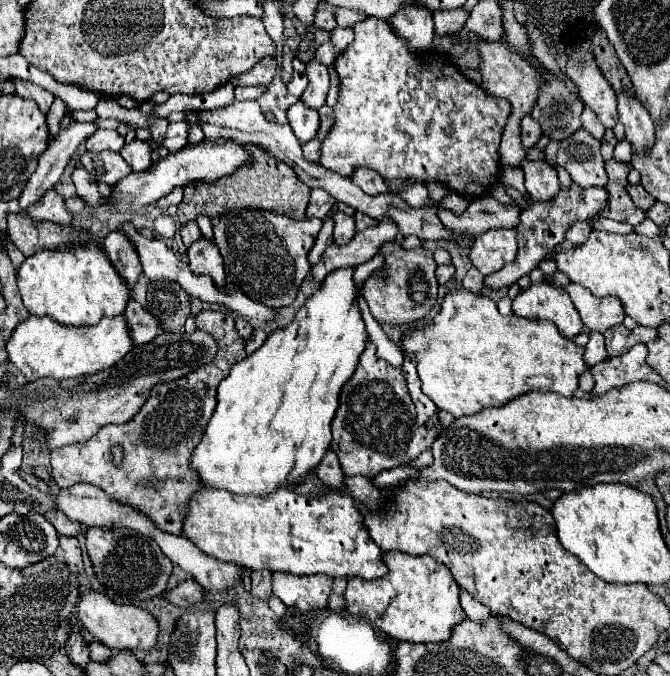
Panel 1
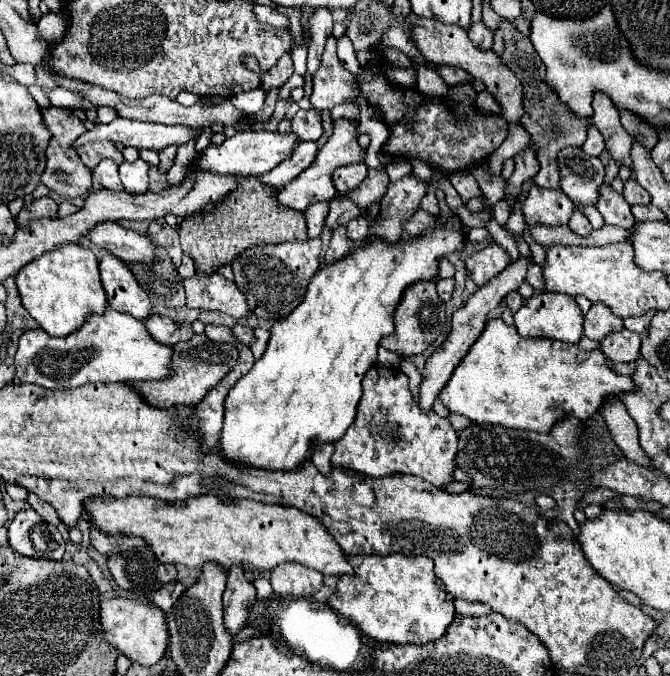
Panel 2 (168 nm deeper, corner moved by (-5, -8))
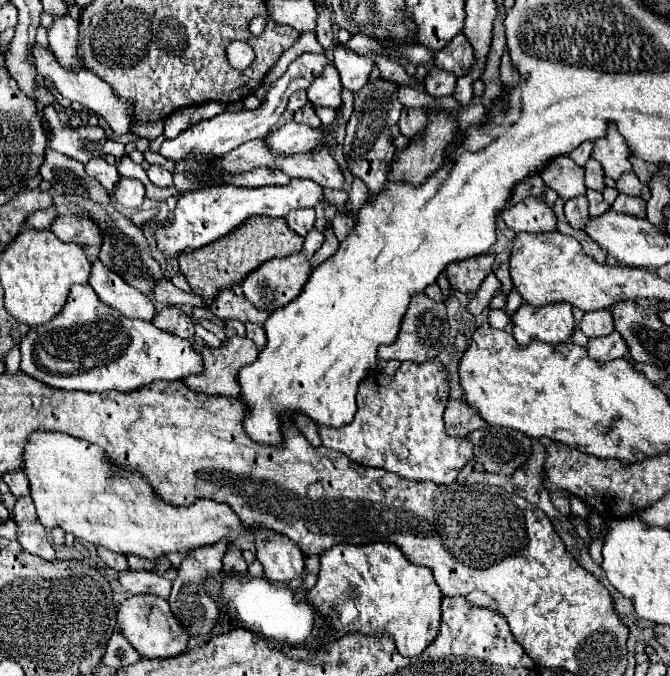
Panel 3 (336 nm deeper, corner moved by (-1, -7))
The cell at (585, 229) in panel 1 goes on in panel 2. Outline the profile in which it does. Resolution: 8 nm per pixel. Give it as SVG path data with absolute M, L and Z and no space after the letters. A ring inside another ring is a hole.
M574 206L574 212L572 212L572 218L568 222L568 228L580 236L588 236L592 232L592 226L588 222L588 218L582 214L580 206Z

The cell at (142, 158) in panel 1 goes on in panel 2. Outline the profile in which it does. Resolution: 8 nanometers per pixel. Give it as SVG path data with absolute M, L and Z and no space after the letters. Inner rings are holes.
M136 160L134 164L122 162L120 164L120 180L126 192L144 194L148 190L148 170L150 166L144 160Z

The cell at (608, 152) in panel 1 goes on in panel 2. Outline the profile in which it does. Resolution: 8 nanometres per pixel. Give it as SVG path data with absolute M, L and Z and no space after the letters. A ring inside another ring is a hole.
M604 150L602 154L600 154L600 160L602 160L602 164L606 166L606 176L604 176L604 184L610 184L616 176L618 176L618 166L616 166L616 162L608 156L608 152Z

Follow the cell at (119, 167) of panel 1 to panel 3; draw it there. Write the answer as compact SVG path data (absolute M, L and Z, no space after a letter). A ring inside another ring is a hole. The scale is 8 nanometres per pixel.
M98 157L98 159L92 159L88 165L86 165L86 173L92 177L92 179L96 179L106 191L110 191L112 193L112 189L114 189L114 185L118 183L118 179L120 179L120 175L118 175L118 171L116 171L116 165L110 165L106 159L102 159L102 157Z

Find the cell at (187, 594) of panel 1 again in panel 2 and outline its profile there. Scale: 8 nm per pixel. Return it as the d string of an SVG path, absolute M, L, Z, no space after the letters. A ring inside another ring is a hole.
M170 582L170 584L164 584L162 588L158 588L158 590L154 590L154 592L148 592L148 598L158 606L158 608L162 608L166 614L172 610L172 606L174 606L174 602L180 598L180 594L184 592L184 584L180 584L180 582Z

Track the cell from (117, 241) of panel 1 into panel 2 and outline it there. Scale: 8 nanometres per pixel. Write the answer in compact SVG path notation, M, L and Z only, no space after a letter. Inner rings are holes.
M104 254L98 268L110 308L132 314L138 320L146 320L152 314L148 294L140 288L140 284L136 284L136 278L128 272L128 266L122 260L116 260L112 254Z

